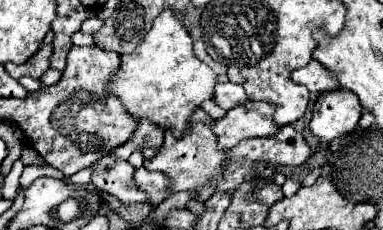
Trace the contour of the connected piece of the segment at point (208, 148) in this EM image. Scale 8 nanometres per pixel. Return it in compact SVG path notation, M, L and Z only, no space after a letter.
M193 124L189 134L185 134L183 138L175 138L171 132L165 132L165 142L161 146L161 150L151 158L145 160L145 168L147 170L159 170L165 176L169 176L169 192L193 192L193 198L199 202L205 202L211 198L213 188L207 184L209 178L217 176L223 170L223 162L225 162L227 154L217 150L217 140L215 134L211 132L209 124Z

